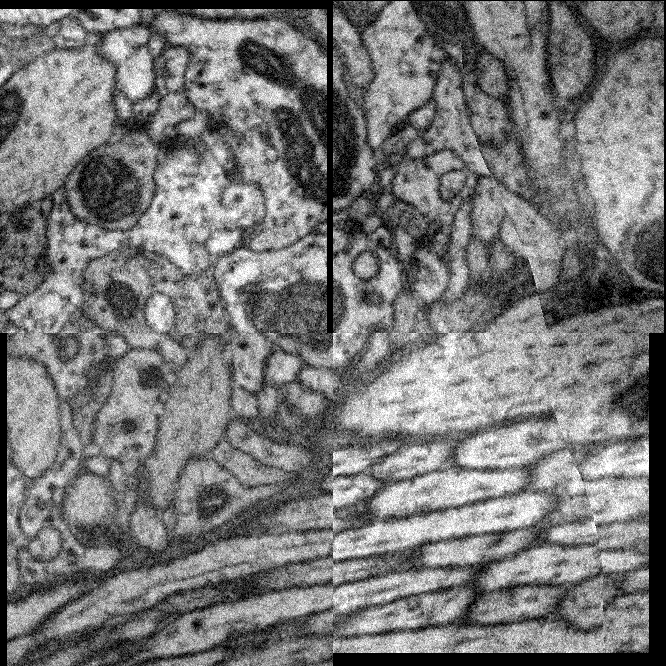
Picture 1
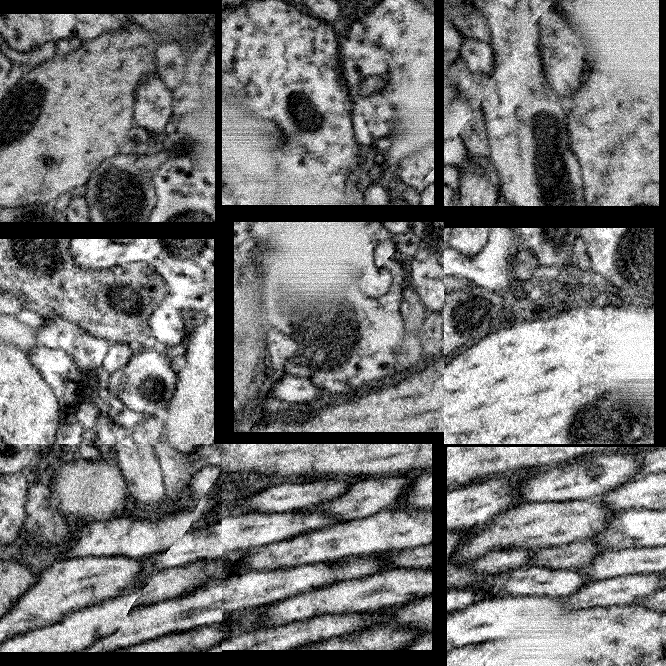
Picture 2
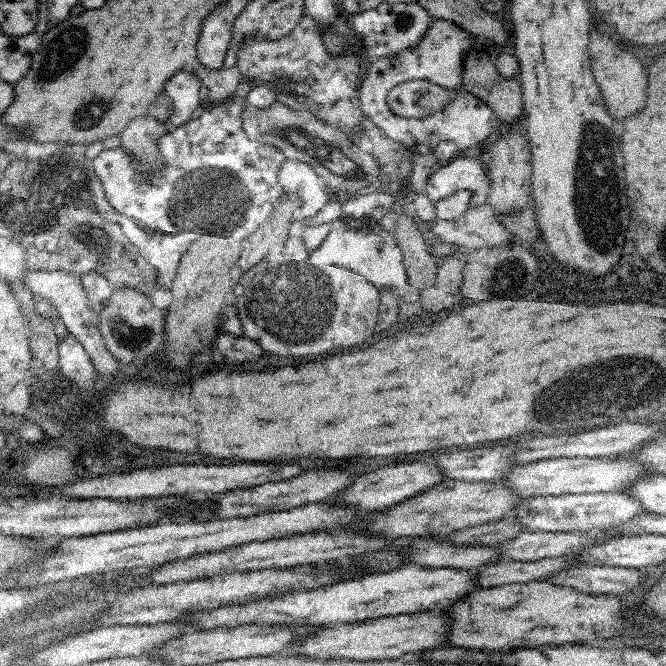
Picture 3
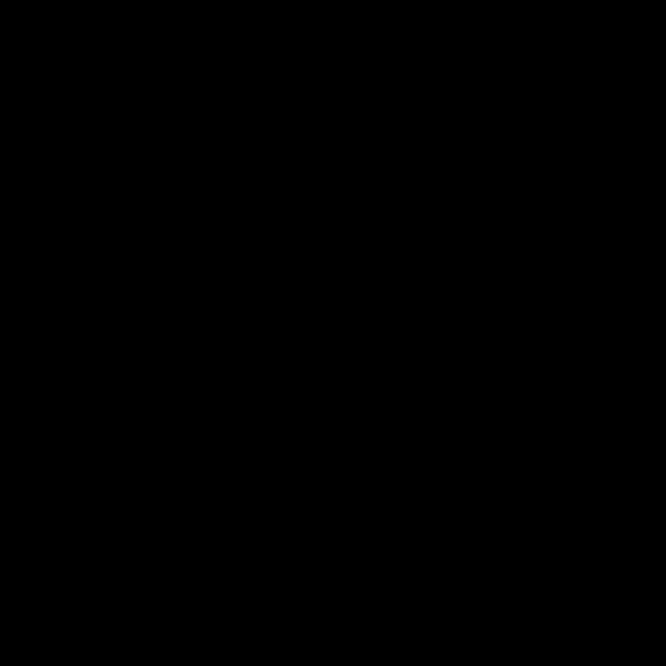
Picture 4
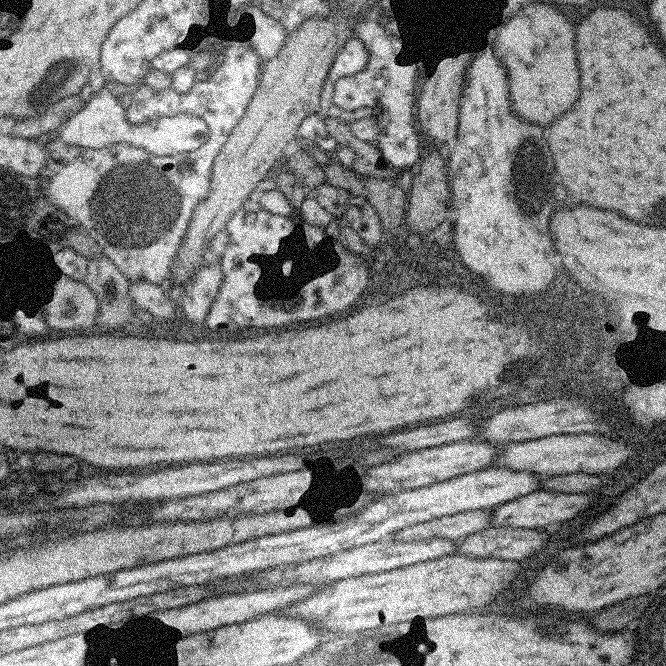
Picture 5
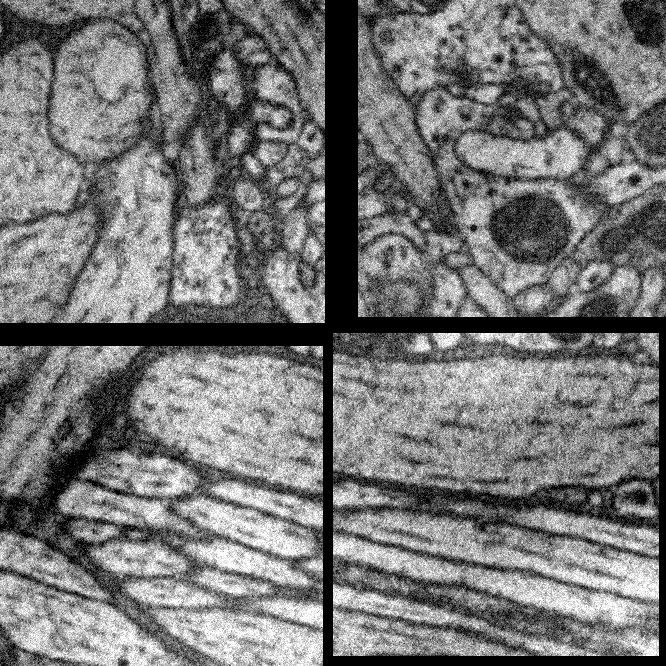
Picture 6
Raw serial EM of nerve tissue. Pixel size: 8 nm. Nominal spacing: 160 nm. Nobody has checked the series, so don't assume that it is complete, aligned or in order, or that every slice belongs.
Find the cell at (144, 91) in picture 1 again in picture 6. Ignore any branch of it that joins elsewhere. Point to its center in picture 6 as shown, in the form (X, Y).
(558, 156)

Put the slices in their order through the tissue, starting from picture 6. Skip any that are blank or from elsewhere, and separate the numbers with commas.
6, 5, 3, 2, 1

